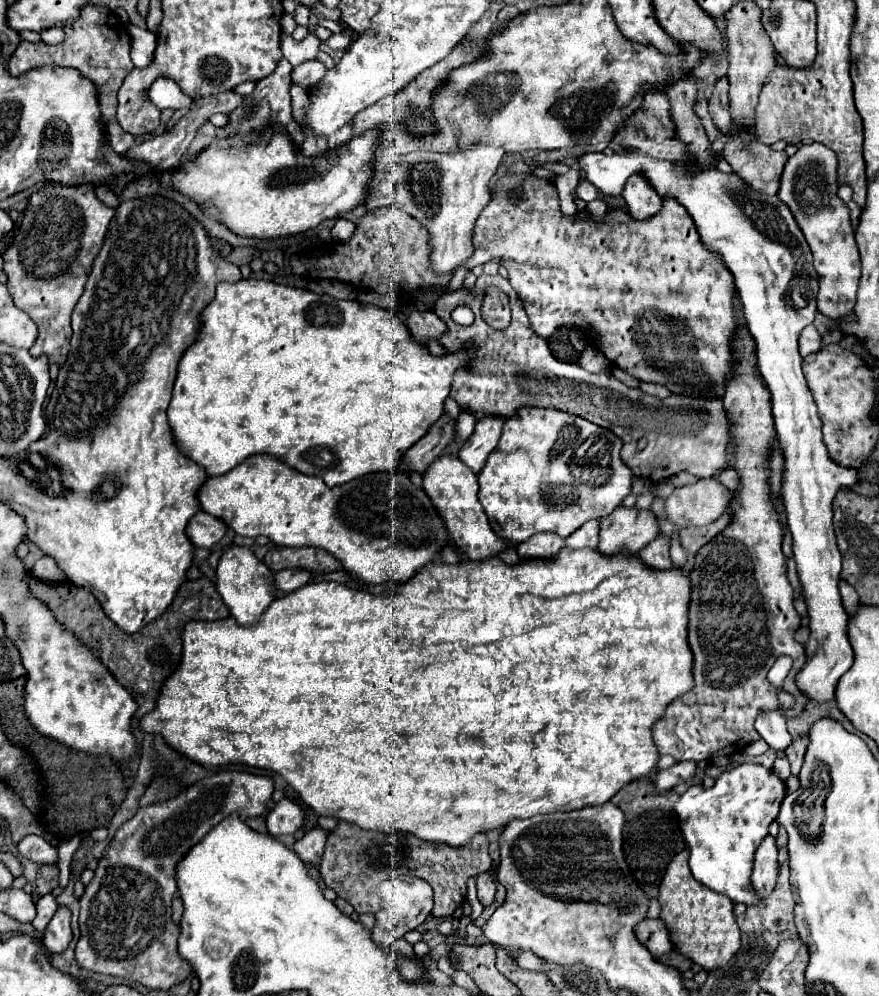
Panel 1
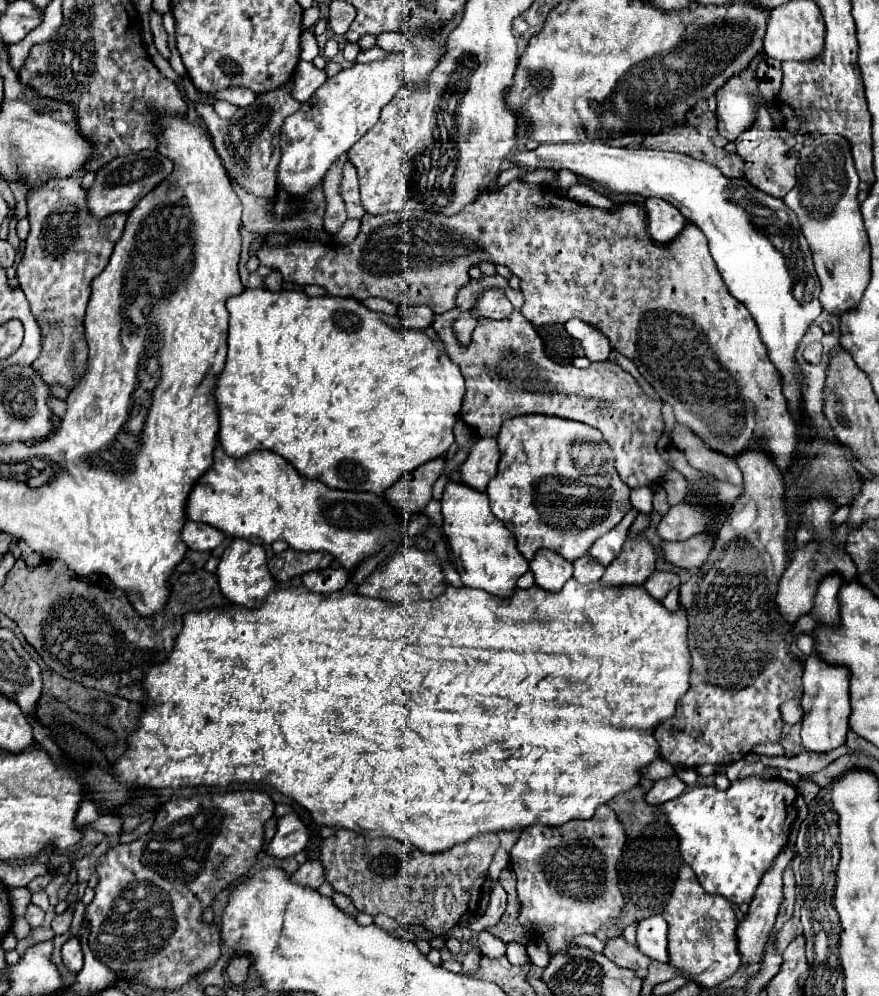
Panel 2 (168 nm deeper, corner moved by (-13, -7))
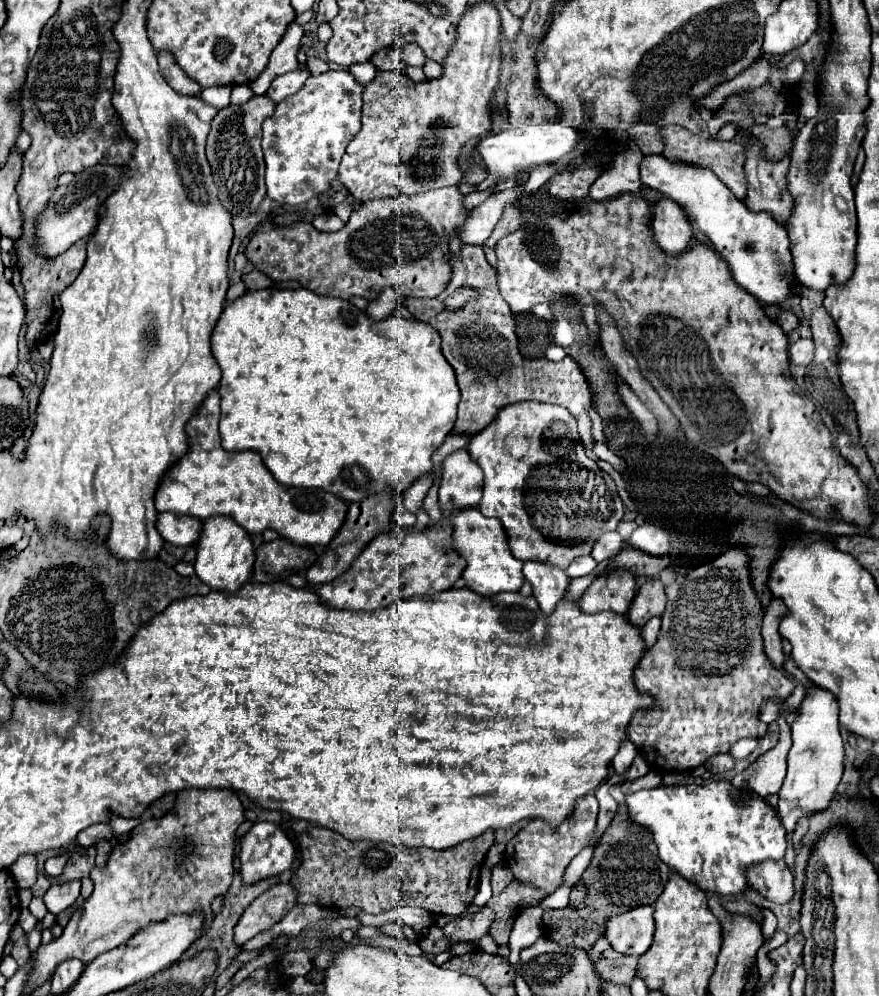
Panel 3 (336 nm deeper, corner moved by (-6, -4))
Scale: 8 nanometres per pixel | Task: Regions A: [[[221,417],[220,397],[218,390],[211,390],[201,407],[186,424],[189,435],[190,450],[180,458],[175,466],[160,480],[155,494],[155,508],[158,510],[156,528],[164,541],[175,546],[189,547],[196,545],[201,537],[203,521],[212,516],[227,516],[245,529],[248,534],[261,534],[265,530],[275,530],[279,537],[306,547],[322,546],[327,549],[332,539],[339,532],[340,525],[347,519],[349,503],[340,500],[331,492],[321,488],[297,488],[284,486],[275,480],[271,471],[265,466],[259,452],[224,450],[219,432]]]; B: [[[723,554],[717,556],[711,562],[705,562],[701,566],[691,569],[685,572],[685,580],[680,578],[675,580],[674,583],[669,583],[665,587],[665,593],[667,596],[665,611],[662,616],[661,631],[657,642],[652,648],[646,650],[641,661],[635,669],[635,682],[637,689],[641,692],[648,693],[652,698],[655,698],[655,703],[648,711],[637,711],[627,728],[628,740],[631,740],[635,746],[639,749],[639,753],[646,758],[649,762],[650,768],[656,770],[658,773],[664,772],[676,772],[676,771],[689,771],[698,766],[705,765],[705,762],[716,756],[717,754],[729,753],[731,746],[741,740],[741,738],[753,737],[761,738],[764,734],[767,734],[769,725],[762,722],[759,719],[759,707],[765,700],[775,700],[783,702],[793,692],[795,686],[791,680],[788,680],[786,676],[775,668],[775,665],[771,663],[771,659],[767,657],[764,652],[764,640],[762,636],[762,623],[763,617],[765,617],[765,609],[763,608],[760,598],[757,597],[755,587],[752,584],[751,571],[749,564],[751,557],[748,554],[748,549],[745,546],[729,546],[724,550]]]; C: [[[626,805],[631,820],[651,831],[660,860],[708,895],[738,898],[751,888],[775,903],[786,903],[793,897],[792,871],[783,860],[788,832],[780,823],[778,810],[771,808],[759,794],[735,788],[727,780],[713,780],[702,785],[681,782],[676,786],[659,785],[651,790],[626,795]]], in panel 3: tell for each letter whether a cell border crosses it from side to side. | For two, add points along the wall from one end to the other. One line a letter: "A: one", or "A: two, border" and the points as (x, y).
A: two, border (159, 513), (168, 511), (175, 514), (191, 515), (202, 521)
B: one
C: two, border (782, 859), (766, 859), (753, 864), (746, 871), (746, 878), (750, 887)

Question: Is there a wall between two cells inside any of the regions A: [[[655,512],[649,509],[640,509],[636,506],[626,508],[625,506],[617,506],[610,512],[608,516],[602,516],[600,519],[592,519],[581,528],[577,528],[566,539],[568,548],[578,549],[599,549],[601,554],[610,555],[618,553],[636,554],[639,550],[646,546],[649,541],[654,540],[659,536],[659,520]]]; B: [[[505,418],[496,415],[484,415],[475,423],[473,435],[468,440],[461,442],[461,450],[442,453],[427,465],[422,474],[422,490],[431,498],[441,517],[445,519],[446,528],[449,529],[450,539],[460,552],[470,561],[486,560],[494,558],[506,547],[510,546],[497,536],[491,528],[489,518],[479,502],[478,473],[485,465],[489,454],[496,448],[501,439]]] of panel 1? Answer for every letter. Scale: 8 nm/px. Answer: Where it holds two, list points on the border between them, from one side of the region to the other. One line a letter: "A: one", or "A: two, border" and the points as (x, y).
A: two, border (600, 519), (597, 529), (597, 548)
B: two, border (456, 451), (458, 457), (471, 470), (477, 473)

